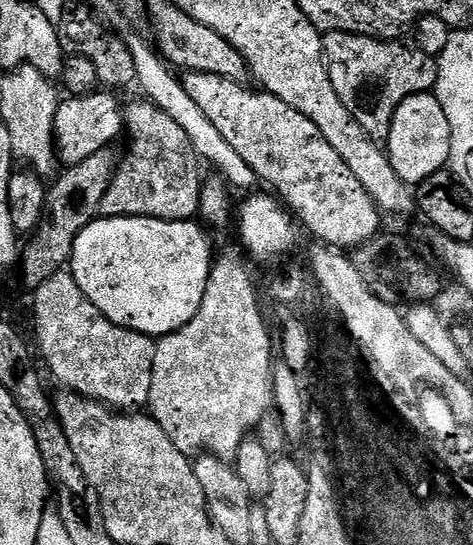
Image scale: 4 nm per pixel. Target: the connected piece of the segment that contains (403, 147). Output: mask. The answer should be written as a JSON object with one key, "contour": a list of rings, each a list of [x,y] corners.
{"contour":[[[422,92],[405,98],[393,114],[393,126],[389,138],[385,141],[385,151],[397,178],[412,186],[425,182],[433,174],[444,171],[451,159],[451,131],[449,118],[441,110],[441,102],[431,92]]]}

